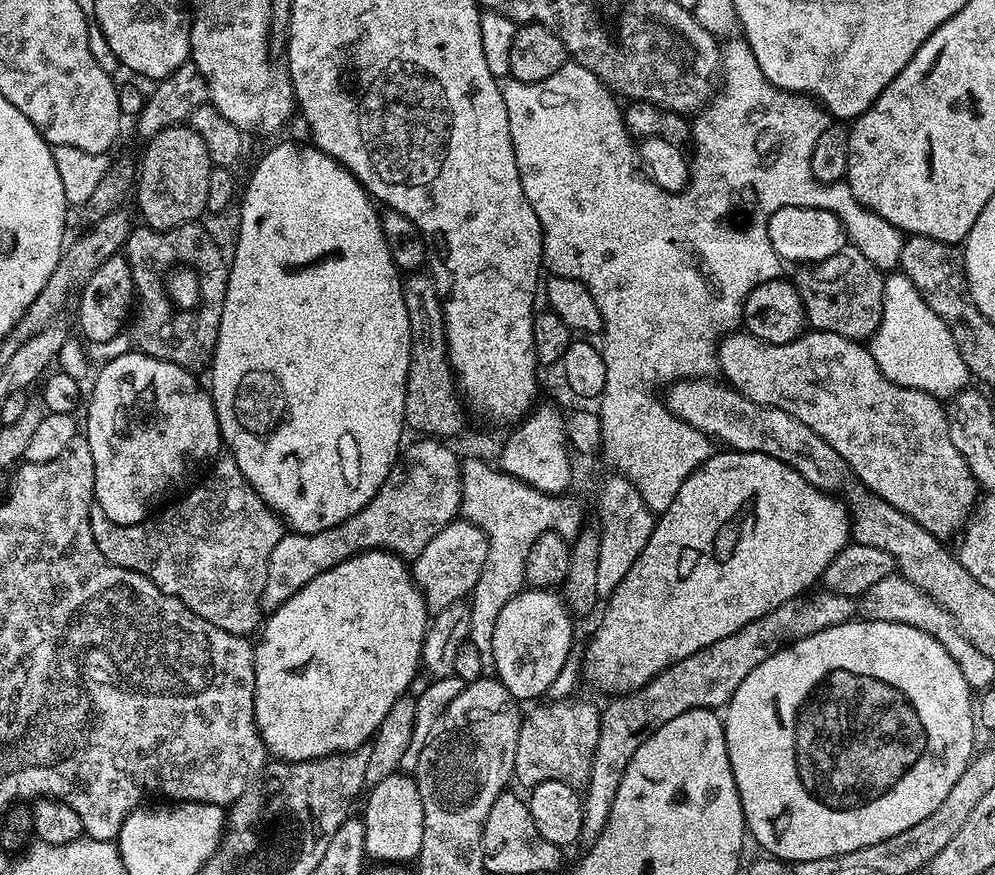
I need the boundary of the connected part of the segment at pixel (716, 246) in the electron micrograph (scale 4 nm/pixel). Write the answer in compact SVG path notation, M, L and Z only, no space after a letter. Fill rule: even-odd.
M737 38L737 40L730 41L728 45L726 43L723 45L722 83L719 85L716 95L708 101L705 107L700 109L698 115L691 121L692 144L694 145L694 151L690 156L692 179L688 181L688 185L682 192L667 192L652 183L651 179L645 178L643 175L640 177L636 173L638 156L635 151L629 150L629 152L621 154L620 160L612 160L612 156L608 152L614 151L615 148L624 148L627 144L629 147L628 129L624 126L621 105L616 105L617 97L613 95L608 85L601 84L593 72L586 70L586 66L575 62L565 62L558 71L550 74L548 80L523 84L509 79L507 83L503 85L503 89L506 114L510 118L510 138L514 142L514 158L518 162L522 190L526 190L526 198L530 198L530 206L534 206L534 214L538 214L538 222L544 235L543 263L549 273L571 274L574 279L583 282L590 290L590 294L602 314L604 323L602 351L606 366L605 390L598 400L598 405L600 405L598 415L603 435L602 456L605 456L616 467L613 469L618 470L619 475L628 479L640 491L651 512L659 514L672 505L674 494L678 494L682 482L686 482L686 478L690 478L690 474L712 456L714 440L686 421L680 420L668 407L665 407L665 401L660 396L651 396L651 392L659 386L660 380L675 382L696 377L708 378L713 375L712 371L714 373L717 371L718 345L723 337L741 327L745 298L761 282L775 280L781 275L782 261L779 254L771 248L770 238L767 237L767 224L770 222L771 215L782 207L824 208L840 219L844 231L847 232L847 239L859 248L862 254L866 254L866 258L870 258L870 262L874 262L874 266L885 274L899 269L902 246L906 239L905 233L901 232L899 228L895 228L890 222L886 222L886 218L874 214L869 208L863 208L858 202L858 198L854 198L847 182L823 184L818 182L818 178L814 178L810 168L810 154L814 154L814 142L818 142L818 134L822 134L822 130L828 128L830 123L828 113L811 96L802 96L799 92L783 92L781 88L775 88L766 78L766 74L762 74L762 70L758 66L758 58L754 58L747 40L743 38ZM659 308L664 308L665 316L659 316L656 313Z

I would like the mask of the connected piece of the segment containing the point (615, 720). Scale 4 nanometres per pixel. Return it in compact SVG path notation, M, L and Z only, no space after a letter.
M827 590L819 591L795 596L790 598L790 602L782 602L782 606L770 610L770 614L762 614L762 618L742 626L740 632L698 650L698 654L690 654L690 658L682 658L682 662L662 670L646 686L617 695L609 699L612 701L608 705L603 705L598 746L594 750L588 782L582 792L585 833L595 834L606 826L618 782L622 782L622 774L626 774L626 766L630 758L634 758L634 750L638 750L638 746L642 746L642 742L646 742L646 738L650 738L650 734L658 730L658 726L666 726L670 718L686 714L686 710L723 709L730 702L734 690L742 686L746 674L750 674L750 670L755 670L757 666L762 666L766 658L778 654L778 650L787 648L796 640L818 634L818 630L842 626L857 619L858 604L853 597Z

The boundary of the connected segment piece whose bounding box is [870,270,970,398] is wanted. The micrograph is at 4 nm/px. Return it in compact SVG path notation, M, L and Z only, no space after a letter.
M899 270L885 279L884 313L878 330L870 338L870 351L882 374L898 386L922 390L937 398L957 396L969 387L966 362L962 362L962 354L958 354L946 322L926 306L924 296L918 294L918 286Z

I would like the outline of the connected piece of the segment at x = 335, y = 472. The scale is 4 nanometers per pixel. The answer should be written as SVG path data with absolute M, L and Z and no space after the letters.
M280 144L276 152L266 153L256 164L248 189L245 192L243 189L239 197L240 224L244 228L236 232L236 240L240 245L233 250L232 256L230 252L226 302L222 306L216 352L212 355L210 365L210 395L218 414L223 447L232 451L229 452L231 459L238 462L238 470L242 470L246 482L254 486L257 494L276 511L291 531L318 534L358 514L358 510L362 510L362 506L374 498L397 462L402 451L400 435L406 432L404 407L408 367L412 357L412 331L410 318L406 314L402 273L390 258L377 205L347 168L324 152L308 152L309 145L305 144Z

